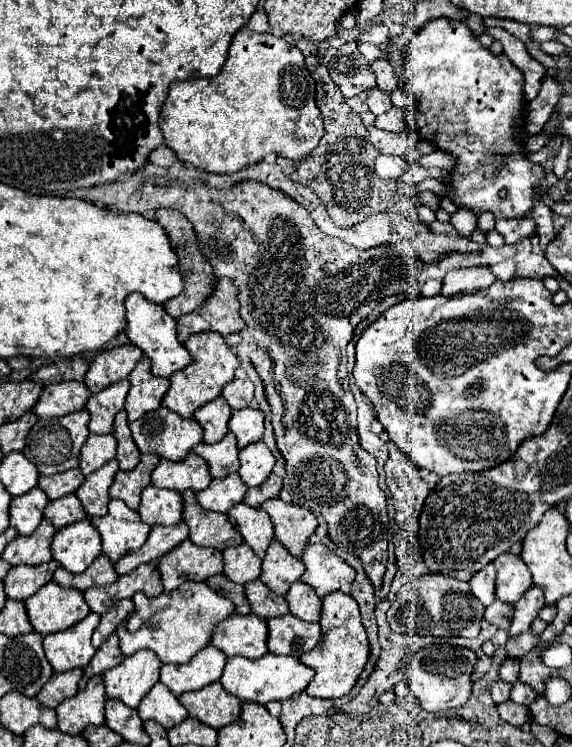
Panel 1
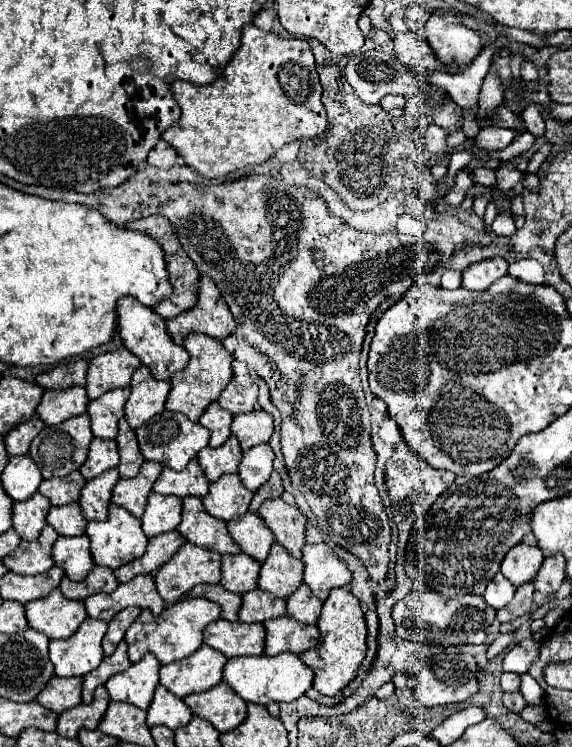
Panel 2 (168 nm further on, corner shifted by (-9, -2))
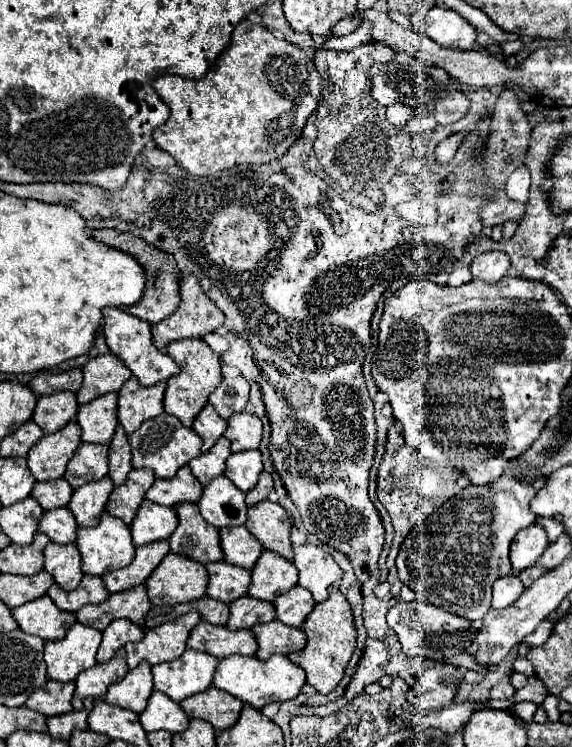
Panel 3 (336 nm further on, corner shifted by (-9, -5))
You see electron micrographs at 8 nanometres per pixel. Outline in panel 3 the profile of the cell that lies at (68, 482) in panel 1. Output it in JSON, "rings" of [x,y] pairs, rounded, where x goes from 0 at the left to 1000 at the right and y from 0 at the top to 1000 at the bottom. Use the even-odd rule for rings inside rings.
{"rings":[[[112,640],[87,645],[63,645],[56,653],[56,667],[66,669],[66,675],[77,683],[115,677],[122,664],[126,664],[126,653]]]}

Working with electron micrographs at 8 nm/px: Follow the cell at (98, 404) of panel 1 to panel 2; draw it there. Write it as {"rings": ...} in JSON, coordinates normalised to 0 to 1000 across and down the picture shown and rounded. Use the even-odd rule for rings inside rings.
{"rings":[[[196,521],[178,531],[157,537],[154,556],[161,558],[161,580],[175,588],[203,588],[206,561],[217,558],[217,542],[227,521]]]}

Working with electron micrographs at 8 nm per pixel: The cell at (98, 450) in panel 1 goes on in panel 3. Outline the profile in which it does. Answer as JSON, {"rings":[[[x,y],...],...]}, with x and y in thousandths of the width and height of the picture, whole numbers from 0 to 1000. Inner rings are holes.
{"rings":[[[140,594],[126,616],[119,618],[112,643],[126,653],[147,651],[150,645],[175,643],[189,635],[189,597],[178,594]]]}

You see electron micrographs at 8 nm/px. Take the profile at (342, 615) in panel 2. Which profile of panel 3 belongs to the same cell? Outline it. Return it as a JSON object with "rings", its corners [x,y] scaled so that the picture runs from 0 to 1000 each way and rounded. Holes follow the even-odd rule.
{"rings":[[[591,787],[573,790],[577,798],[570,806],[559,806],[545,814],[545,819],[535,825],[535,833],[528,843],[535,846],[535,865],[524,873],[510,873],[503,881],[531,894],[535,900],[535,913],[563,929],[573,929],[587,921],[594,908],[601,905],[601,897],[615,881],[615,873],[622,867],[622,841],[619,841],[619,827],[615,817],[608,811],[608,803]]]}

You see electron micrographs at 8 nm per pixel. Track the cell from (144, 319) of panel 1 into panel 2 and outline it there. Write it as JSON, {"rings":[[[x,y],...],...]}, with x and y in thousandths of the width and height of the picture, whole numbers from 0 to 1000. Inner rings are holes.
{"rings":[[[213,398],[206,406],[206,446],[217,462],[238,478],[245,478],[245,483],[262,494],[273,507],[297,507],[308,497],[318,497],[332,483],[329,470],[318,462],[308,462],[304,454],[294,448],[290,427],[283,422],[273,422],[266,411],[248,408],[234,398]]]}

